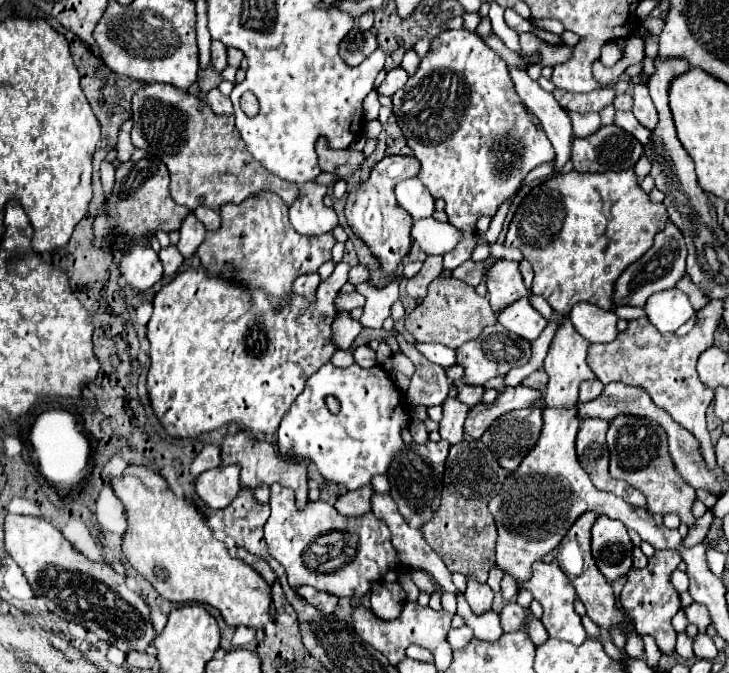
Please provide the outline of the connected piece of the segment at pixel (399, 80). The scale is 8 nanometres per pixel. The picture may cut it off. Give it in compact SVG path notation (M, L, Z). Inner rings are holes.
M394 68L386 74L384 82L378 86L378 94L380 96L392 96L394 92L398 92L404 86L406 80L408 80L408 74L402 68Z

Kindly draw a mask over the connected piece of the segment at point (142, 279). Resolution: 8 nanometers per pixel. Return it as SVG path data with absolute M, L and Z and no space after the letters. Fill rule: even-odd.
M148 240L138 242L130 248L128 254L122 256L120 272L126 284L136 292L146 292L156 282L162 280L162 264L158 254L150 248Z

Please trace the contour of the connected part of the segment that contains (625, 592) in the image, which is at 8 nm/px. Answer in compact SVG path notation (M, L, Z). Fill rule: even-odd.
M662 550L656 552L646 568L632 568L626 576L626 584L620 594L620 602L626 614L632 618L636 632L640 636L652 636L660 646L660 652L666 656L676 656L676 630L672 628L670 620L680 610L680 596L670 582L670 574L678 568L682 557L678 550Z

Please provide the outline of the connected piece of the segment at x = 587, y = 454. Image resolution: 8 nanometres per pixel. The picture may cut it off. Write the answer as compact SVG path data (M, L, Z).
M584 418L580 424L580 432L576 436L576 452L582 468L588 472L592 484L598 490L612 492L620 498L624 498L632 506L646 508L644 496L634 490L632 486L618 486L618 480L614 480L608 474L608 450L606 450L606 430L608 422L600 418Z

